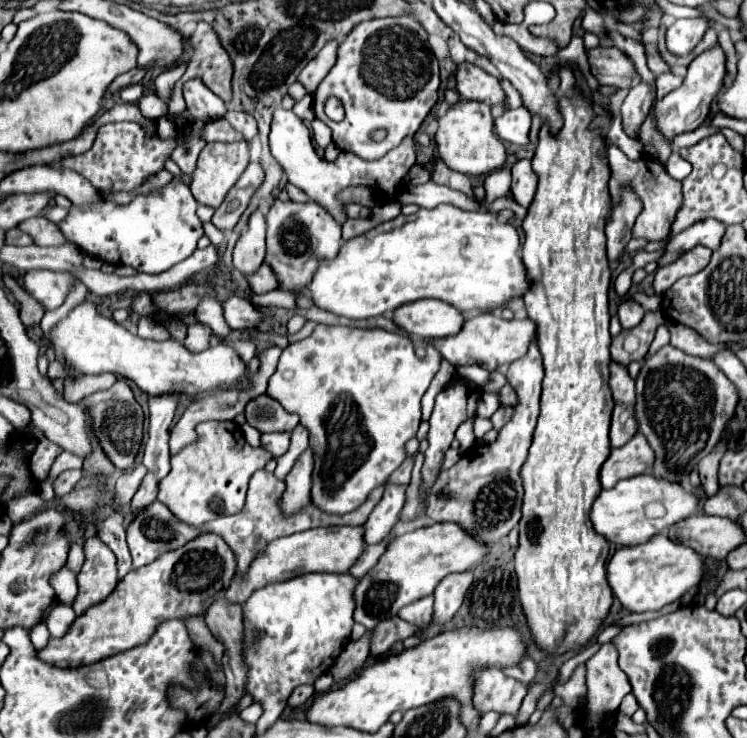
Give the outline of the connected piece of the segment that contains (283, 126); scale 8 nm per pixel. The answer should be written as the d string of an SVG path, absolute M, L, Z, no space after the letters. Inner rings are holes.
M278 108L274 112L274 120L272 120L272 132L270 132L270 150L272 156L278 160L278 164L284 168L284 172L288 174L290 184L298 186L300 190L304 190L312 200L316 200L318 204L322 204L338 224L346 222L346 214L342 210L342 202L336 198L336 192L340 192L346 186L356 186L356 184L364 184L364 186L372 186L378 188L380 192L388 194L388 198L394 198L396 188L400 190L400 160L402 160L402 178L408 174L408 170L414 166L416 162L416 144L412 140L412 136L408 136L402 146L390 150L386 156L382 156L380 160L372 160L366 162L362 158L358 158L356 154L348 154L348 152L340 152L340 156L336 158L336 162L326 162L322 158L318 158L314 146L310 144L310 130L306 128L306 124L292 112L292 110L284 110Z

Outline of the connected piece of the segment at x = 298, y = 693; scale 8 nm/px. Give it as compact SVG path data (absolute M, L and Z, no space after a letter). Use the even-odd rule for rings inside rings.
M298 686L298 688L294 688L294 692L288 698L288 708L296 708L300 704L306 704L312 698L312 694L314 694L312 686Z

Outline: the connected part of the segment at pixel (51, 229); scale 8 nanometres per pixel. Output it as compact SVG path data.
M34 216L30 220L24 220L18 228L22 232L30 234L36 246L62 246L68 242L62 236L60 228L56 224L52 224L50 220L46 220L44 216Z

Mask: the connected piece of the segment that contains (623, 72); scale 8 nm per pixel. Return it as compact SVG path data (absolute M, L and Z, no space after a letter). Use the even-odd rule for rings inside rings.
M596 46L596 48L592 48L588 52L588 64L590 64L590 74L602 86L606 86L606 84L608 86L626 84L626 88L630 88L632 78L636 74L634 64L616 46Z

